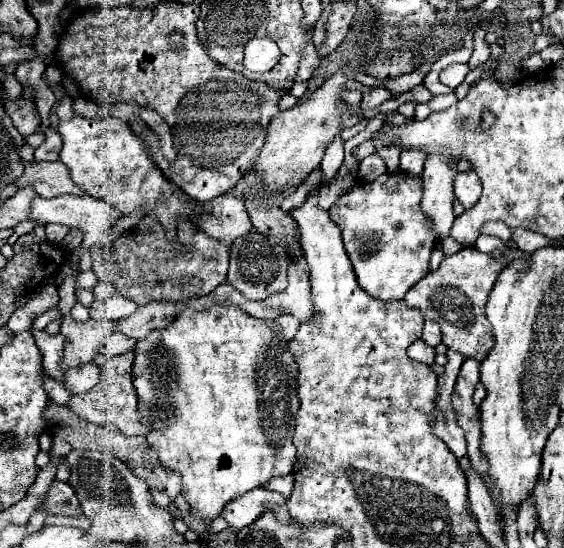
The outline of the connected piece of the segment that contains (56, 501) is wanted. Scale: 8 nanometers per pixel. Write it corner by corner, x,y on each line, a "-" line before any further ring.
52,481
50,491
46,495
46,499
42,501
42,507
48,513
62,513
62,515
80,515
80,503
76,493
72,491
72,487
68,483
62,481

